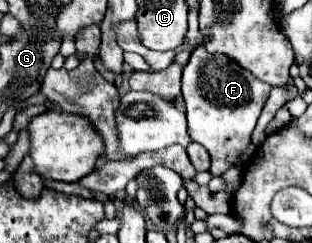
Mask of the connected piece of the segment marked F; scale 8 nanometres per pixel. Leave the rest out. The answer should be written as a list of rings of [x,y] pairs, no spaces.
[[[204,45],[194,49],[182,73],[182,99],[188,115],[188,133],[192,141],[210,153],[212,175],[222,175],[242,163],[242,151],[250,145],[250,135],[270,95],[270,85],[262,83],[250,71],[238,67],[224,55],[210,55]]]

